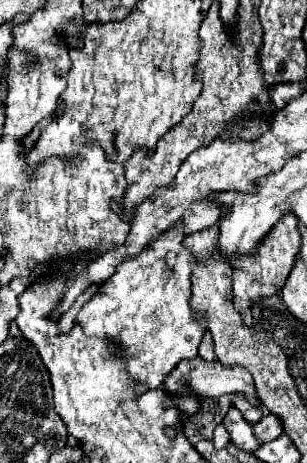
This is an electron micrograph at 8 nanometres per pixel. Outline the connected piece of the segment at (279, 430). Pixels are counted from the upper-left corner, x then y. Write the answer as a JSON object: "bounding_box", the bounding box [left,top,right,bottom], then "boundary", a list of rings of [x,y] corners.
{"bounding_box":[253,412,283,442],"boundary":[[[267,412],[263,416],[263,420],[253,424],[253,428],[255,428],[255,436],[259,436],[259,440],[263,440],[263,442],[275,440],[275,438],[279,438],[283,434],[283,422],[273,412]]]}

